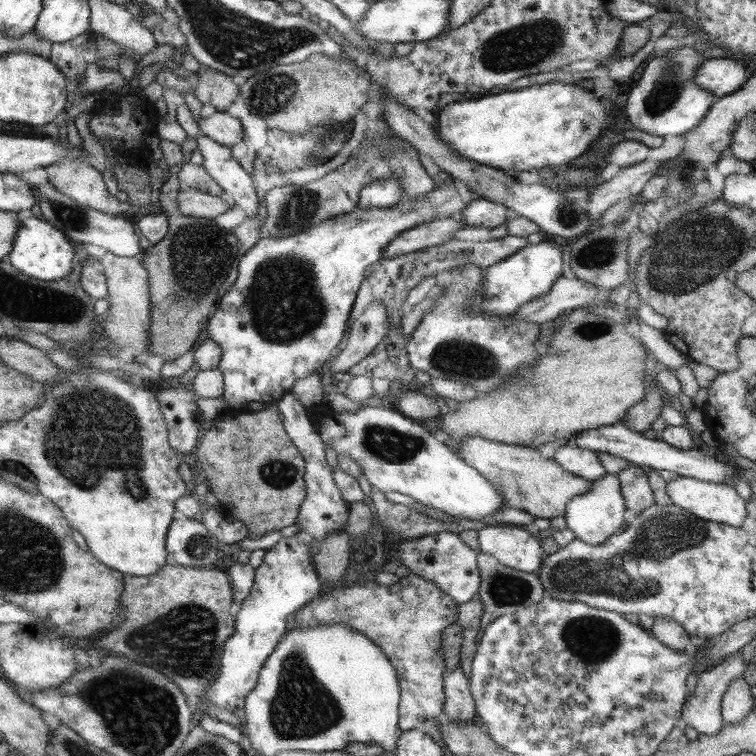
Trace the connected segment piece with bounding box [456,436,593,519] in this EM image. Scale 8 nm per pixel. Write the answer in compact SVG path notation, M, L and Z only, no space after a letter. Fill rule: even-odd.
M470 436L470 438L462 438L460 440L460 448L456 450L469 465L476 467L479 473L482 473L492 486L500 491L500 495L504 497L504 506L508 508L517 508L528 512L536 518L556 518L556 516L565 516L567 514L567 504L571 502L575 496L584 494L593 488L593 482L575 476L572 472L567 472L558 461L552 458L545 458L542 454L532 447L504 444L496 442L496 440L486 440L480 436Z

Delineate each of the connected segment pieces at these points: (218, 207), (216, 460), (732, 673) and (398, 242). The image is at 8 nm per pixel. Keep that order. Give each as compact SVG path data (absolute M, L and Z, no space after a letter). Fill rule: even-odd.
M183 187L177 194L177 202L184 215L202 216L205 219L215 219L232 208L229 199L215 197L192 187Z
M276 404L260 412L228 410L227 414L207 426L196 448L199 460L197 468L202 470L203 478L210 484L221 508L230 516L243 521L255 537L295 524L303 500L307 498L306 461L288 436L279 414Z
M743 650L732 652L732 655L726 656L721 664L708 669L700 669L698 682L694 692L688 696L684 702L683 716L684 726L692 726L700 735L716 735L722 731L724 721L721 715L721 700L728 685L734 678L743 677L745 670L745 662L743 658Z
M458 216L435 218L421 223L410 230L400 232L395 240L384 246L384 258L397 257L414 251L422 251L438 246L456 237L456 230L462 229L462 219Z

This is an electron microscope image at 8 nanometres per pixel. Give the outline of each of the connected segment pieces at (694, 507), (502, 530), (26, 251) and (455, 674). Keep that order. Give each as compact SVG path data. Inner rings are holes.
M679 477L667 483L667 493L676 506L704 520L736 528L745 522L746 502L736 494L734 487Z
M489 522L478 531L478 544L479 551L494 556L504 566L535 574L543 566L542 546L520 526Z
M32 217L20 219L20 232L18 232L16 246L10 254L10 258L24 274L28 274L36 280L44 280L44 282L62 280L72 272L74 254L76 252L74 252L74 246L70 244L70 240L48 221Z
M461 664L454 671L447 671L444 678L444 718L454 722L476 721L477 712L469 679Z

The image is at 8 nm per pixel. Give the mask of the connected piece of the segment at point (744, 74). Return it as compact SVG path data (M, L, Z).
M728 56L704 60L694 72L692 81L710 91L717 100L740 90L748 79L748 64Z

